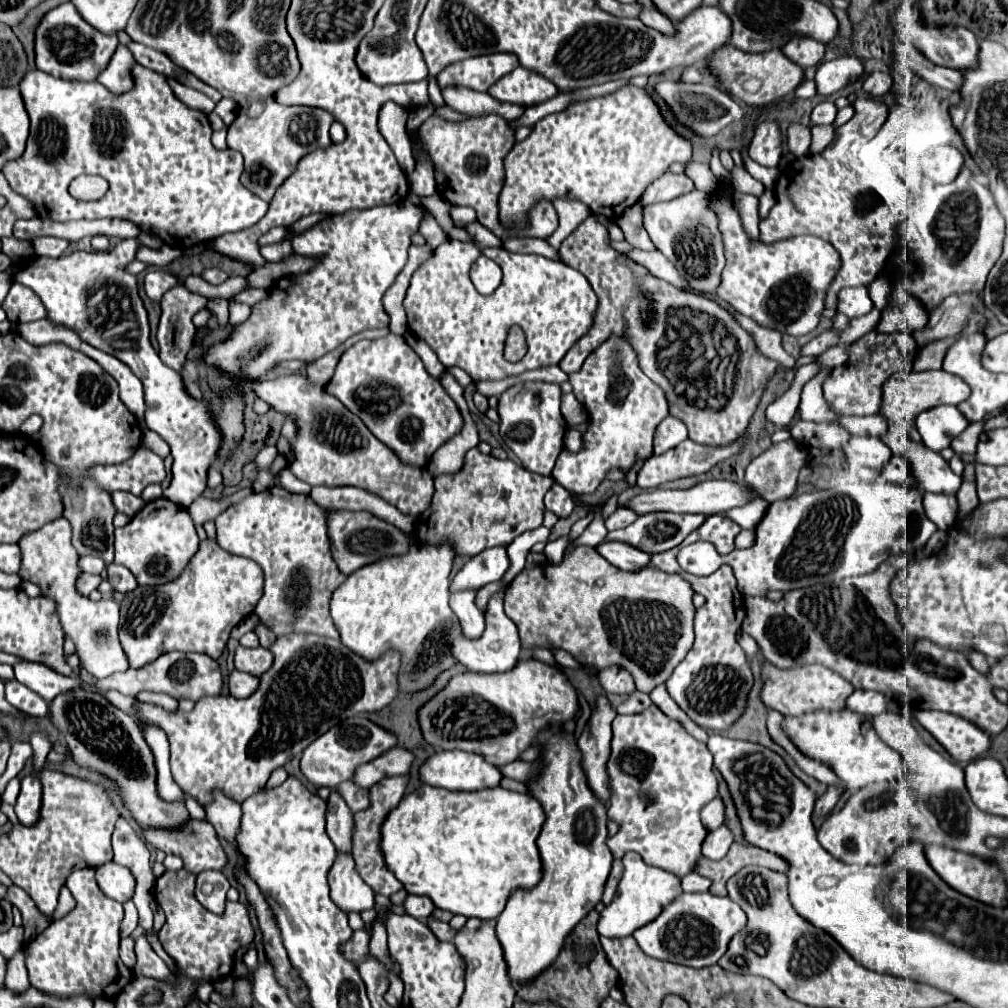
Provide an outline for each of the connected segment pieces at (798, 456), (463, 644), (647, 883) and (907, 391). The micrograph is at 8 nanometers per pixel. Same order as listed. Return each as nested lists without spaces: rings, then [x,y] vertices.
[[[793,438],[773,444],[747,466],[745,484],[753,486],[767,502],[785,500],[797,486],[799,470],[805,466],[805,456],[805,448]]]
[[[501,594],[491,598],[491,602],[487,606],[485,622],[487,622],[487,628],[479,640],[469,640],[469,638],[461,636],[453,642],[451,654],[459,660],[459,664],[463,664],[471,672],[509,672],[509,670],[513,670],[521,656],[521,642],[519,642],[517,626],[513,624],[513,620],[509,620],[509,616],[505,616]]]
[[[627,852],[623,856],[623,864],[625,864],[625,872],[617,886],[617,894],[613,902],[605,906],[605,910],[601,912],[599,926],[597,926],[599,934],[607,938],[631,936],[637,928],[653,922],[663,912],[663,908],[669,906],[669,902],[673,902],[677,896],[683,894],[683,888],[679,884],[681,880],[677,876],[673,876],[667,870],[647,866],[637,852]]]
[[[927,370],[927,372],[897,372],[885,382],[885,398],[883,398],[883,416],[889,422],[889,432],[885,434],[883,442],[891,448],[895,456],[905,456],[907,454],[907,442],[903,438],[911,438],[913,442],[919,442],[915,430],[913,430],[913,420],[919,412],[941,406],[941,404],[961,404],[965,398],[969,398],[971,388],[961,380],[959,376],[953,376],[945,370]]]

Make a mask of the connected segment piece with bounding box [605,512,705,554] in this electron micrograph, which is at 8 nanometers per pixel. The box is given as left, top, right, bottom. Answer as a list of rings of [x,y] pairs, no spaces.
[[[649,512],[639,516],[627,528],[609,532],[605,540],[627,542],[647,554],[659,554],[679,546],[703,522],[705,522],[705,516],[701,514]]]

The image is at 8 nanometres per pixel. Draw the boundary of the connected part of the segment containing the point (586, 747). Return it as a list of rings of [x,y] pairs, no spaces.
[[[599,696],[597,710],[589,718],[581,738],[577,740],[577,746],[583,754],[583,772],[587,776],[589,788],[593,794],[607,804],[611,798],[609,788],[609,776],[607,776],[607,762],[611,752],[611,722],[615,718],[615,710],[609,706],[605,696]]]

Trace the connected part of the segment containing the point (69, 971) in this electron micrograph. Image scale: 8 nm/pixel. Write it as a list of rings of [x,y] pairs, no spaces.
[[[94,868],[73,872],[69,876],[69,890],[75,896],[77,906],[67,916],[53,920],[45,932],[23,946],[31,986],[57,998],[115,998],[125,986],[121,980],[121,966],[125,964],[121,964],[119,958],[119,928],[123,920],[123,906],[99,890]]]

